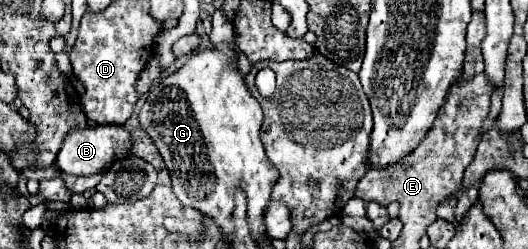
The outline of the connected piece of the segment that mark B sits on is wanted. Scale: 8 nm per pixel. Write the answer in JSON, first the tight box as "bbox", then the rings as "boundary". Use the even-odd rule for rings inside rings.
{"bbox":[54,126,132,176],"boundary":[[[122,126],[72,128],[62,142],[62,148],[56,156],[54,166],[66,176],[92,176],[100,170],[108,170],[112,166],[112,162],[118,160],[120,156],[126,156],[130,152],[130,142],[132,142],[132,136]]]}

